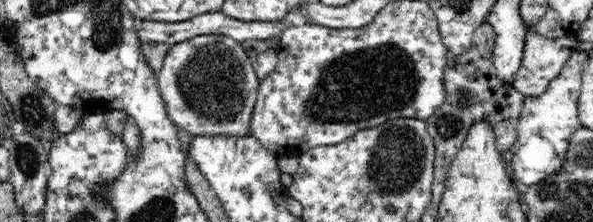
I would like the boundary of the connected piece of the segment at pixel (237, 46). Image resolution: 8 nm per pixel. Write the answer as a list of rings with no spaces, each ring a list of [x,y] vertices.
[[[200,35],[183,43],[172,44],[157,79],[166,111],[177,126],[177,131],[184,130],[191,136],[248,136],[250,119],[257,100],[257,90],[261,83],[252,62],[241,43],[228,36]]]

